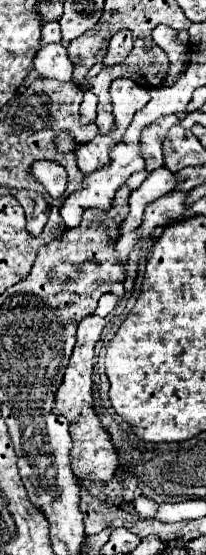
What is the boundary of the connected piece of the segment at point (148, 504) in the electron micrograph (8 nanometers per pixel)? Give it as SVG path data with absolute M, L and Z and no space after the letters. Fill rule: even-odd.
M138 497L136 501L128 503L128 505L126 505L126 509L128 509L130 513L140 515L140 517L154 517L154 515L156 515L158 505L156 505L152 499L148 499L148 497Z

